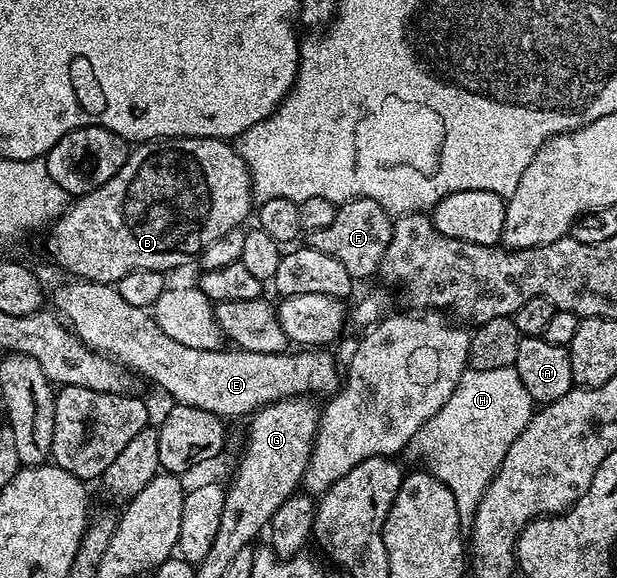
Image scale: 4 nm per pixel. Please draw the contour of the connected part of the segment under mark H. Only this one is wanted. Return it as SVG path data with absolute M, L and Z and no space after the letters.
M513 366L488 368L487 370L467 369L456 384L456 392L412 436L404 451L405 457L423 458L425 469L435 474L456 496L456 508L463 523L473 523L474 513L496 476L512 440L524 432L530 418L536 412L534 398L524 388L524 380Z

